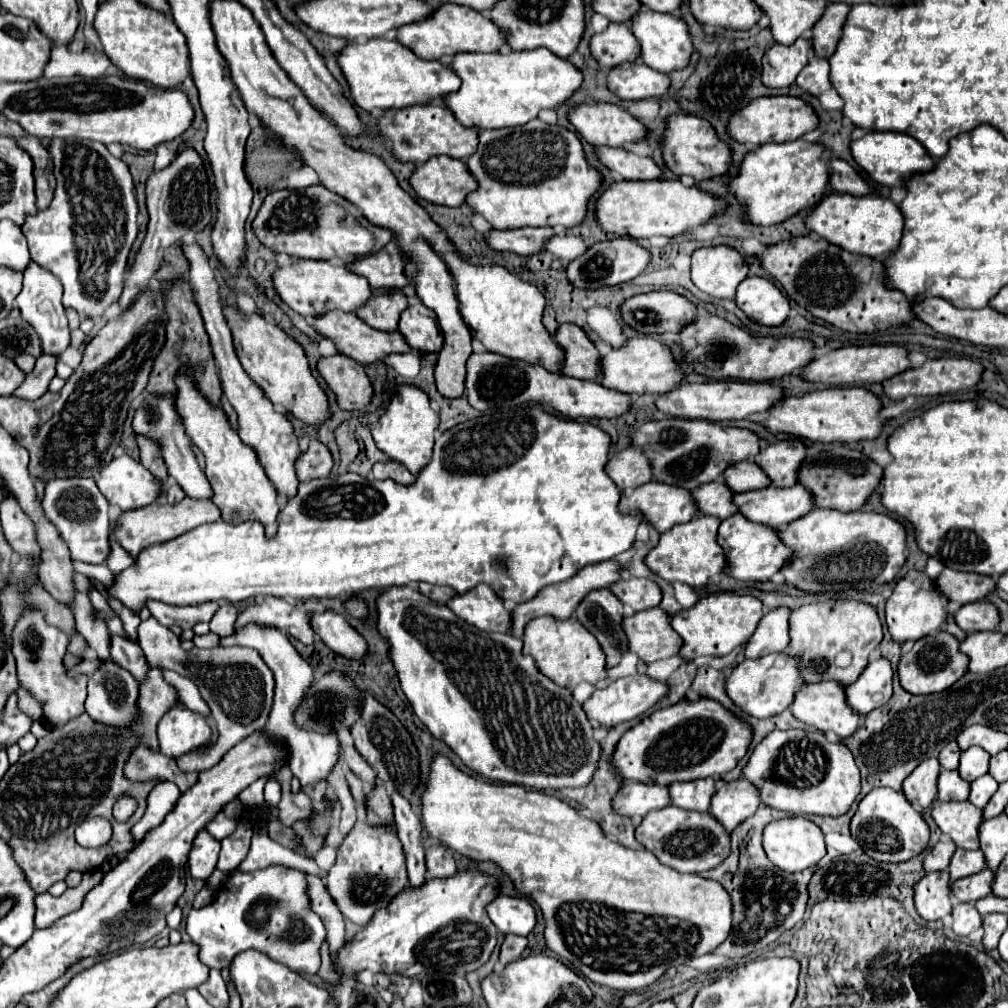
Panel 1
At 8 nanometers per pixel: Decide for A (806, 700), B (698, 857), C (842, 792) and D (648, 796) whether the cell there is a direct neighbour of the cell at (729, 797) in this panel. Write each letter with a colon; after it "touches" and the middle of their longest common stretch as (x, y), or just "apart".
A: apart
B: touches (718, 822)
C: touches (754, 787)
D: apart

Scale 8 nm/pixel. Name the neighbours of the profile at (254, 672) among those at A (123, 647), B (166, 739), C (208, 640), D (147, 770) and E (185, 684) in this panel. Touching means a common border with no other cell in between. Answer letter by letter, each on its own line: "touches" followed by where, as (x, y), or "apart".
A: touches (143, 654)
B: touches (191, 751)
C: touches (206, 648)
D: touches (182, 770)
E: touches (194, 685)

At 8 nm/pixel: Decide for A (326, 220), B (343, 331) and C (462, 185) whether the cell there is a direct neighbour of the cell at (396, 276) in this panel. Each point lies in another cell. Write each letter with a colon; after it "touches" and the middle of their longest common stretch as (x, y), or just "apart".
A: touches (370, 253)
B: apart
C: apart

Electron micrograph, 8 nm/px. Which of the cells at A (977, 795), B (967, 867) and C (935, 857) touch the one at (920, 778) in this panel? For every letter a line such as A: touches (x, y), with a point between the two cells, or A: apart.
A: apart
B: apart
C: apart

